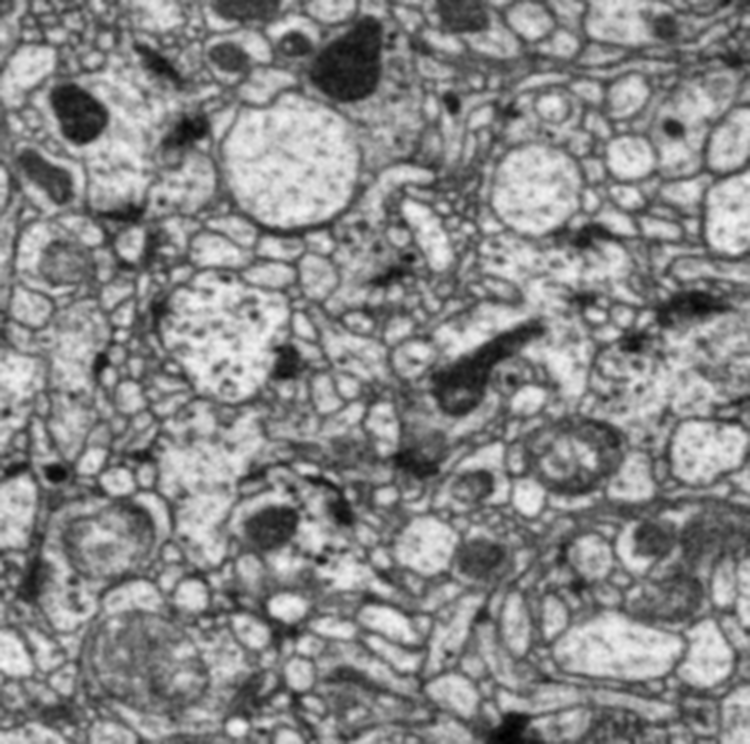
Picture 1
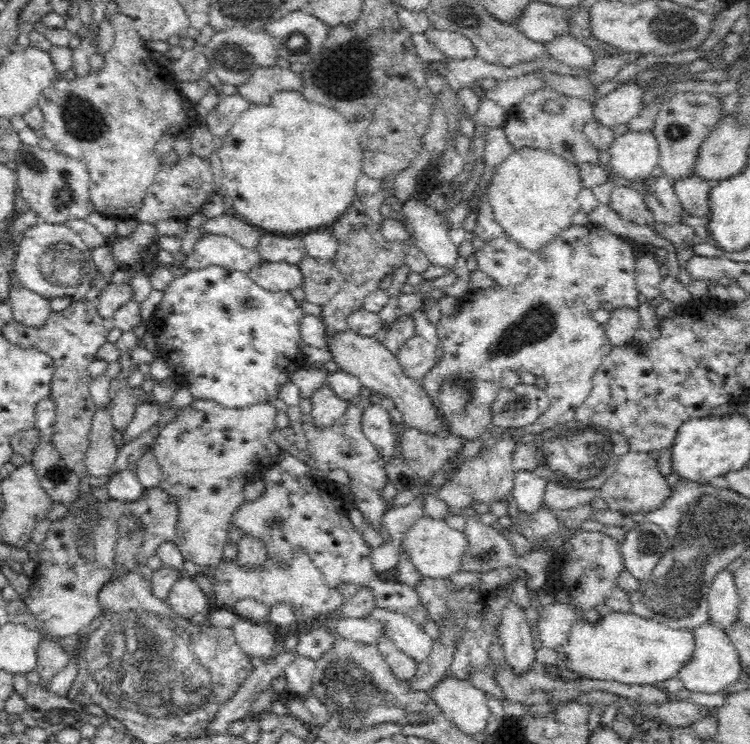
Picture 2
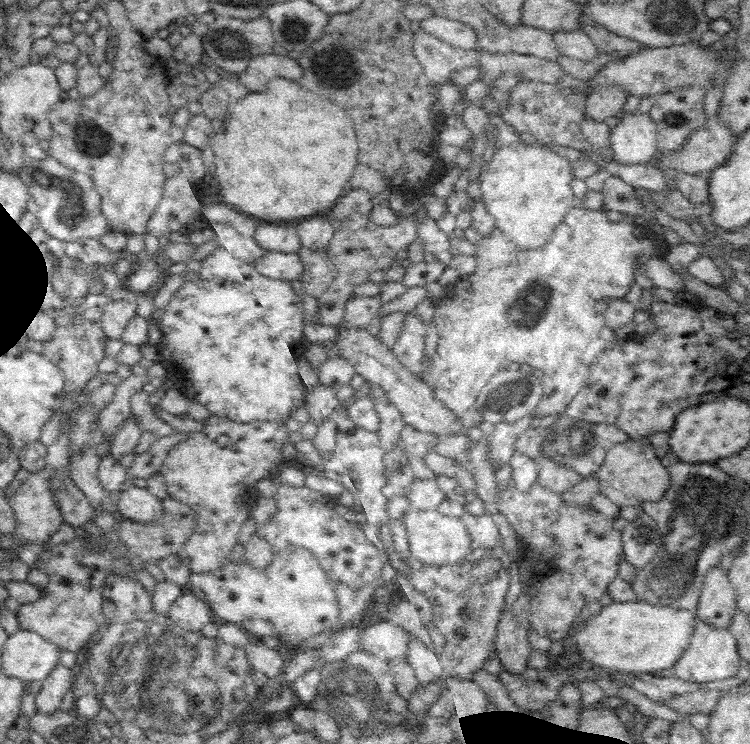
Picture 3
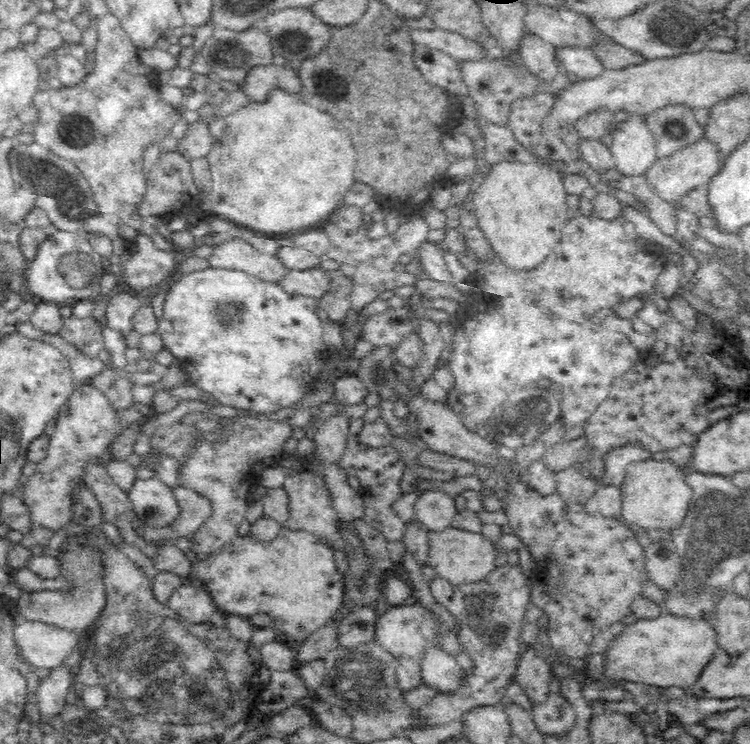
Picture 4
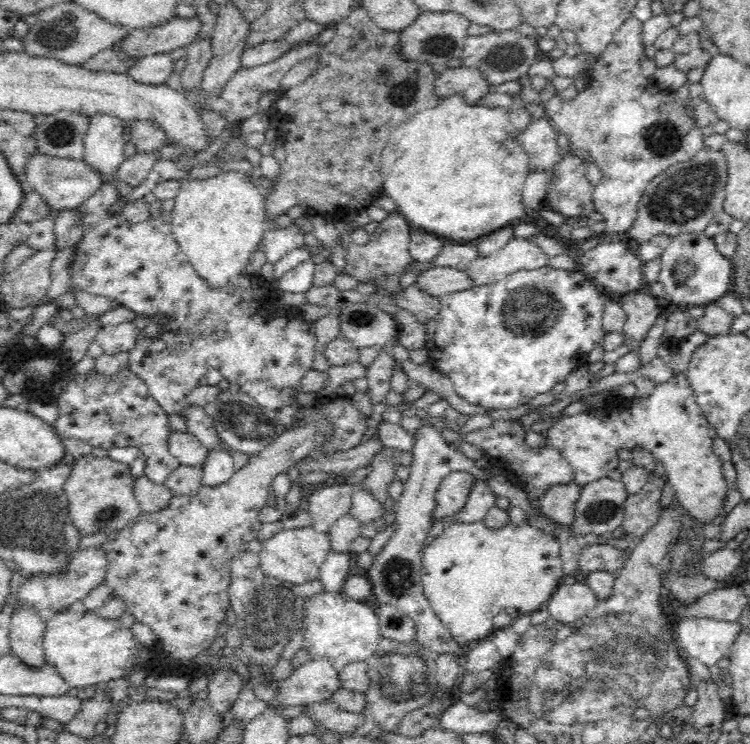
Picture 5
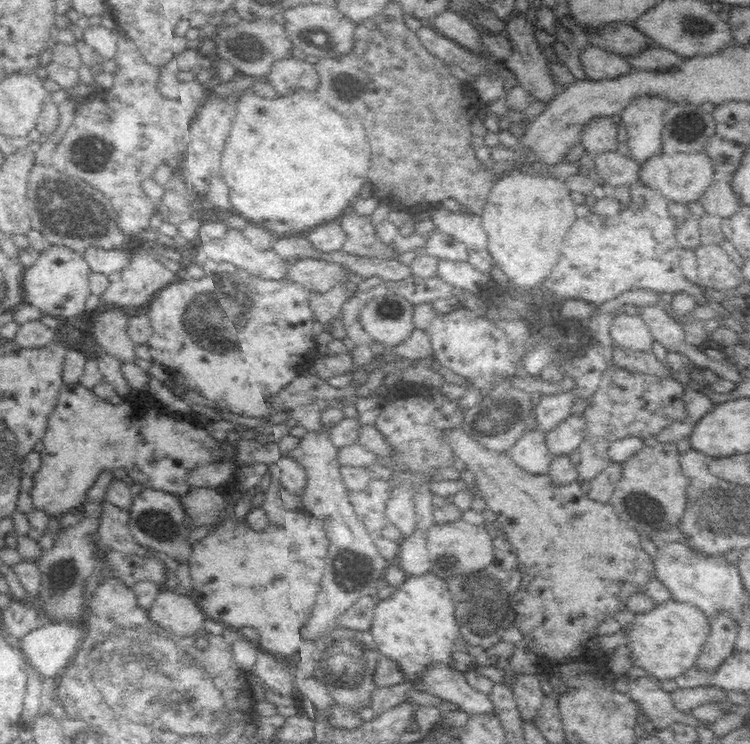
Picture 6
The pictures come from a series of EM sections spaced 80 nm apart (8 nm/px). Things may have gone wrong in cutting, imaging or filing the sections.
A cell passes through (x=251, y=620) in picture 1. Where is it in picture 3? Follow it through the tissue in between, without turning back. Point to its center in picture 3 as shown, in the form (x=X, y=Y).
(x=270, y=662)

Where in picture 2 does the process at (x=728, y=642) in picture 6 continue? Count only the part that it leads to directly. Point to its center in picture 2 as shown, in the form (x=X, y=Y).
(x=724, y=599)

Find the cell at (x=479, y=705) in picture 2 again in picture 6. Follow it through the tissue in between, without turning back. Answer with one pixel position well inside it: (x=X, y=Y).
(x=484, y=740)

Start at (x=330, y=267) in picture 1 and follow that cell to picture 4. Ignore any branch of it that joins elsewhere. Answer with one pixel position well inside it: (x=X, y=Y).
(x=338, y=302)

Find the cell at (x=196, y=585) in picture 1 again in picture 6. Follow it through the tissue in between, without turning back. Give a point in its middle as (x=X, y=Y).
(x=180, y=614)

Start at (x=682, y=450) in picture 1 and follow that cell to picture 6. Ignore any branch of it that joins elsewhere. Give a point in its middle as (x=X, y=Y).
(x=740, y=426)

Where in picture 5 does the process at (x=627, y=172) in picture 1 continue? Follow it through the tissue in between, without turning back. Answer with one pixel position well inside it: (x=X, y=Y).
(x=103, y=140)

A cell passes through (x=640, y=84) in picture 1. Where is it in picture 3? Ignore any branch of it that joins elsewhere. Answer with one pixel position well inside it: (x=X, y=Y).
(x=609, y=101)

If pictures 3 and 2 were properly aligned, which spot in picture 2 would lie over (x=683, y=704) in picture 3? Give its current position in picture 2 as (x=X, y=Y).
(x=689, y=717)

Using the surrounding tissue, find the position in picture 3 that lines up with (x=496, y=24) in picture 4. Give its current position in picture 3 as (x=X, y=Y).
(x=501, y=14)

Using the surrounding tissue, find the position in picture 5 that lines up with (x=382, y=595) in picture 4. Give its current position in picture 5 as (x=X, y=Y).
(x=378, y=592)

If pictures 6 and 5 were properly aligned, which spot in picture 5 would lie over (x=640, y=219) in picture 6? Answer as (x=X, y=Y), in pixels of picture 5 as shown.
(x=107, y=228)

